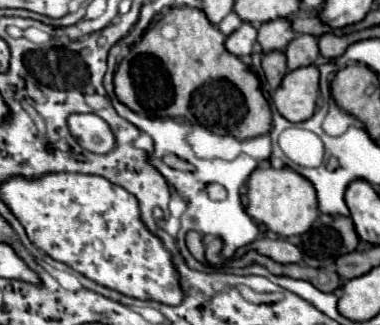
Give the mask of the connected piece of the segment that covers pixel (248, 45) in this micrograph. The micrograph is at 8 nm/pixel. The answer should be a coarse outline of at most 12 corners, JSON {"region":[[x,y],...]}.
{"region":[[243,23],[225,41],[229,53],[251,55],[257,29]]}

